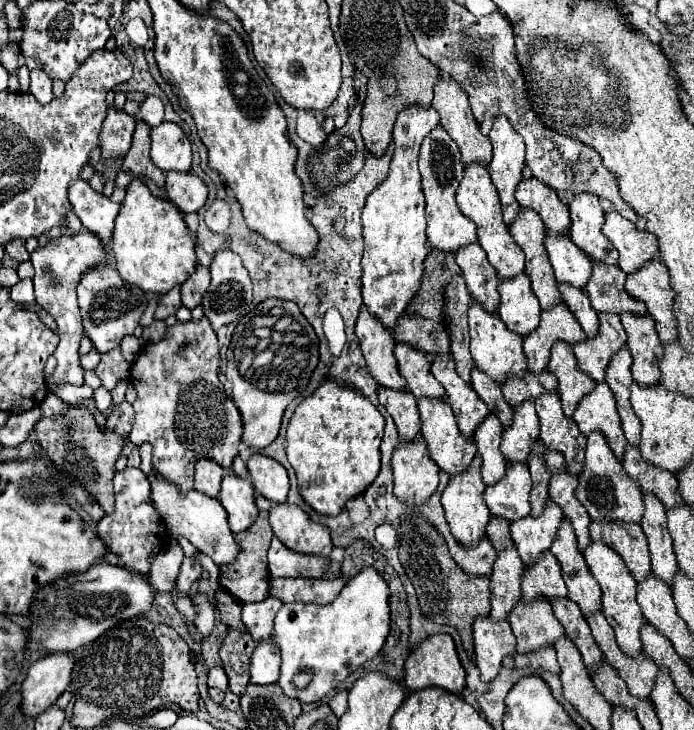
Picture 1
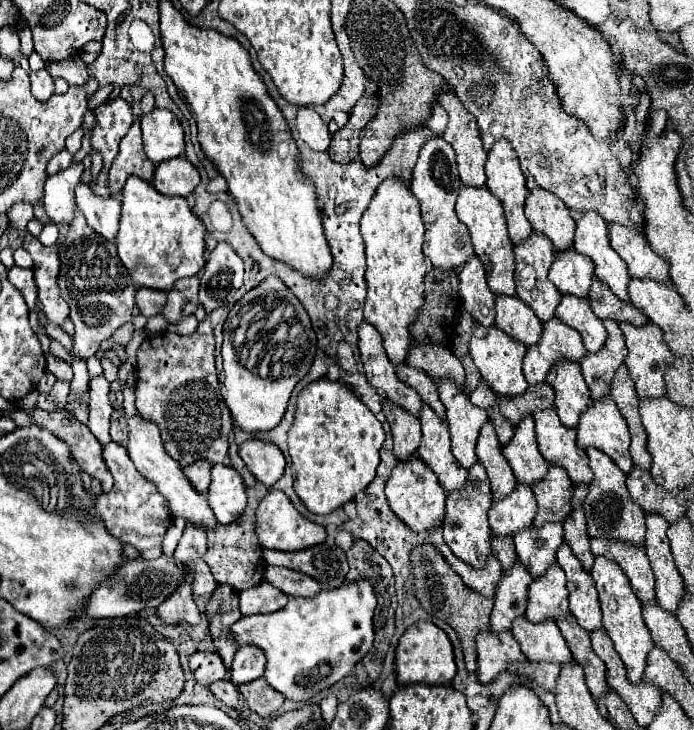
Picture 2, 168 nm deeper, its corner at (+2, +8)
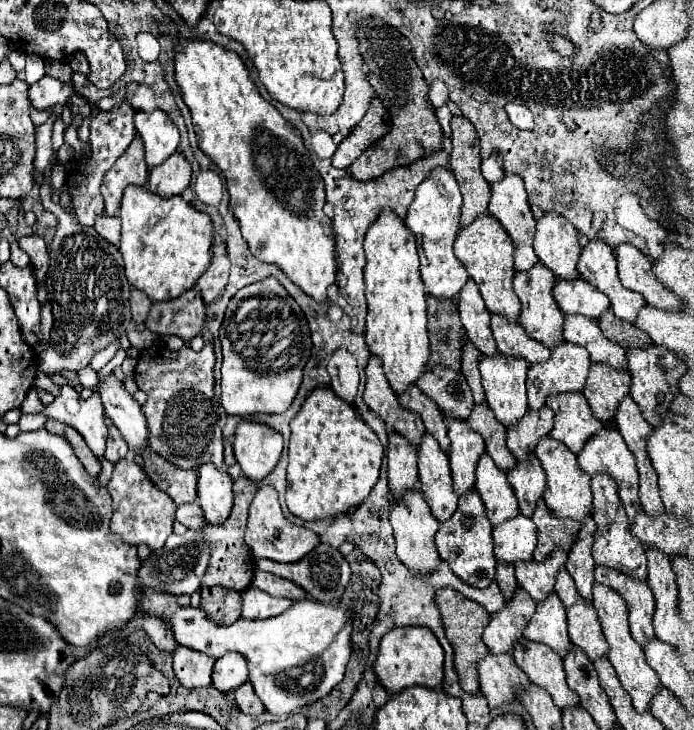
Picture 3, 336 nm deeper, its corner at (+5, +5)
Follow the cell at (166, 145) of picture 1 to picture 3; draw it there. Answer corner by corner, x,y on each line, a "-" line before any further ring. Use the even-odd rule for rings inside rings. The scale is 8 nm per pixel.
165,111
135,113
135,131
145,145
145,161
149,167
161,165
179,149
179,131

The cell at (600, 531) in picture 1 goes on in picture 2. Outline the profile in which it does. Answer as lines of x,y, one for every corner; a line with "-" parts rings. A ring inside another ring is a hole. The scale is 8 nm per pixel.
590,538
590,546
594,554
606,556
622,568
622,572
628,576
632,584
634,594
640,598
642,604
654,600
654,574
644,546
630,548
630,544
622,544
618,540
594,540
594,538

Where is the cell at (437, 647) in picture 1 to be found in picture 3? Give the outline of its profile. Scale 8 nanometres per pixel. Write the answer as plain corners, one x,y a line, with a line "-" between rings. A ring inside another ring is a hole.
399,627
383,635
379,643
379,653
373,663
373,673
377,681
387,689
389,695
395,695
407,687
421,685
435,689
443,681
443,649
427,627

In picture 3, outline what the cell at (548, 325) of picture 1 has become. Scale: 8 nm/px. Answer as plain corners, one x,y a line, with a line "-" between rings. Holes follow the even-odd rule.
561,343
559,347
551,349
551,357
545,363
535,363
529,365
527,373
527,395
529,395
529,409
537,411
545,405
545,399
549,395
557,393
569,393
569,391
583,391
587,375
589,375
589,355
583,347
571,345
571,343

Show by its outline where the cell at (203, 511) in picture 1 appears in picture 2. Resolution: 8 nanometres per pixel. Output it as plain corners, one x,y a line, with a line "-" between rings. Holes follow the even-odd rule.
126,416
128,418
128,424
130,424
130,440
128,440
128,454
132,458
132,462
136,464
138,472
148,478
156,488
158,492
166,498
168,502
168,512
174,516
174,518
182,518
194,526
200,526
204,530
214,530
218,526
216,522
216,516
206,500
206,494
194,490
194,486
190,484
190,480
186,480
180,464
170,458
162,446
162,438
160,438
160,430
146,422
144,418
140,416

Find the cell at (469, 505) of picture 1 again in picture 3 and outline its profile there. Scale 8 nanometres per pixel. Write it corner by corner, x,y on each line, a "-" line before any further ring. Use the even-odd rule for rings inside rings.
473,489
469,495
463,495
459,497
459,507
457,511
453,513
451,519
447,519
437,537
435,537
435,543
437,543
437,551
441,555
443,561
449,563
451,571
463,579
465,583
469,583
471,587
477,587
477,589
483,589
483,587
489,587
489,583
493,581
495,577
495,565
497,565
497,559
493,555
493,539
491,539
491,523
485,515
485,509
483,509
483,501
477,493
477,489

